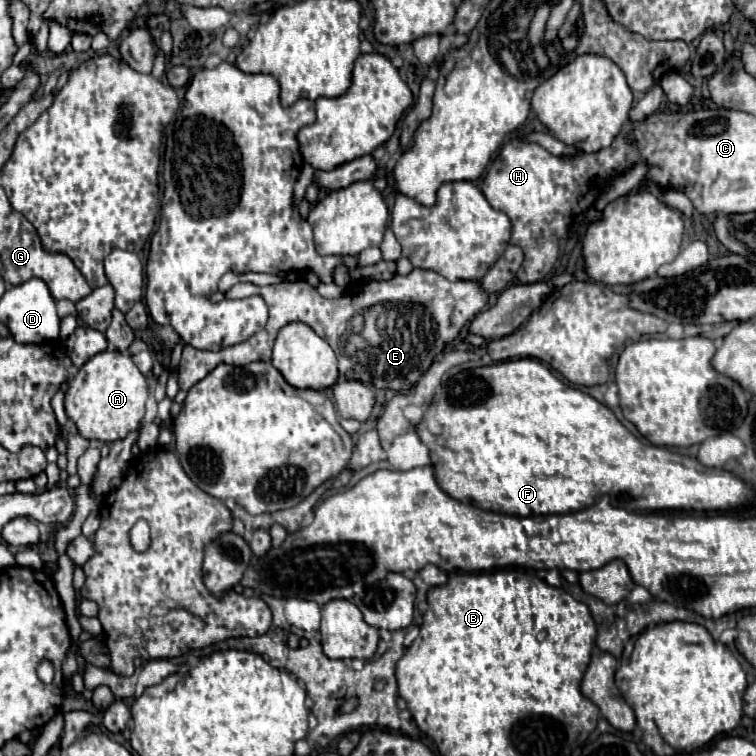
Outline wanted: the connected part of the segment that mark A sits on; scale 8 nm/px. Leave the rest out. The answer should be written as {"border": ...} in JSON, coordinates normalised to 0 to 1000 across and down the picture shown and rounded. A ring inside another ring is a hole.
{"border":[[[135,464],[114,478],[93,501],[85,538],[87,549],[101,560],[108,578],[148,586],[183,567],[185,557],[190,554],[193,528],[193,499],[180,485],[175,470],[164,470],[159,464]]]}

